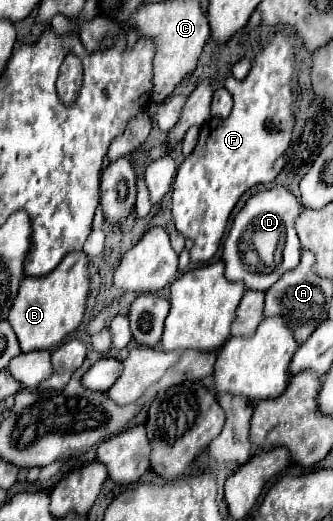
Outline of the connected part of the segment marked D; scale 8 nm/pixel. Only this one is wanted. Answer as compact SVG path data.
M284 187L264 189L252 195L242 211L236 215L232 229L224 241L224 265L230 281L244 281L248 289L270 289L288 269L294 269L300 261L300 241L294 229L294 221L300 215L302 205L294 193Z

